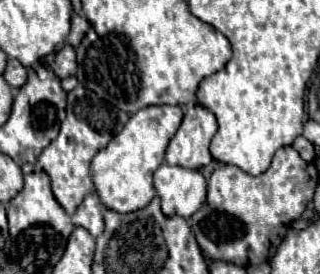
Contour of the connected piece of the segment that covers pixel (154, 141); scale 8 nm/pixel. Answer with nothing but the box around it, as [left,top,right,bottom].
[91,105,183,213]

